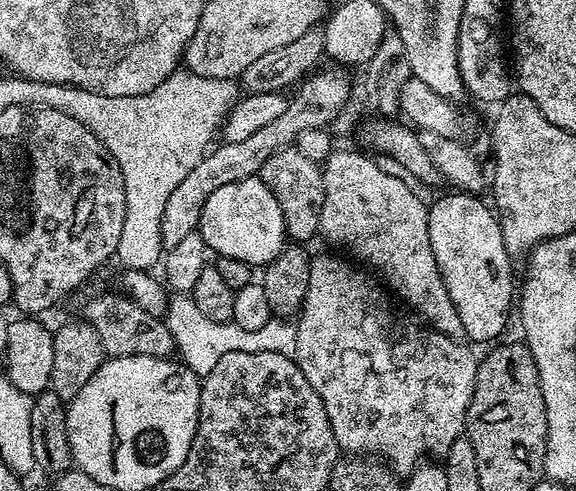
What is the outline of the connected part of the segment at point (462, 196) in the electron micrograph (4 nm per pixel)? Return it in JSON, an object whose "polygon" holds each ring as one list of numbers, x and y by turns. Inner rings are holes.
{"polygon":[[459,190,453,191,451,194,453,196,444,196,441,198,441,200,434,201,433,204,430,204,430,207,428,208,428,229,430,230,430,246,434,250,434,258,438,262,438,270,442,274,442,282,446,282,446,290,450,294,450,302,454,302,454,310,458,310,458,318,462,318,462,326,464,327,465,337,467,337,467,339,469,341,492,340,492,339,493,339,492,341,495,341,497,338,500,338,500,337,495,338,495,336,502,335,504,332,504,327,506,327,508,324,508,311,510,311,511,308,513,311,513,308,514,308,514,288,513,288,513,292,512,292,512,264,514,264,514,260,513,260,513,257,509,256,508,251,506,250,506,242,502,238,502,230,500,229,500,221,498,219,497,213,495,211,493,211,493,209,491,207,489,207,489,205,487,203,485,203,486,205,484,205,483,202,480,201,481,197,479,195,469,194,467,192,461,192]]}

